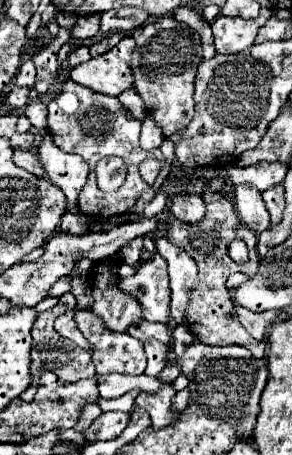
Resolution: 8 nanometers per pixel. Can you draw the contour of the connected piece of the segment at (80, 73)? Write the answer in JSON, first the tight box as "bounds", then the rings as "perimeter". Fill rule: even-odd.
{"bounds":[71,36,135,96],"perimeter":[[[125,36],[113,50],[75,66],[71,70],[71,80],[95,92],[119,96],[123,90],[129,90],[133,86],[131,72],[133,48],[135,40],[131,36]]]}

